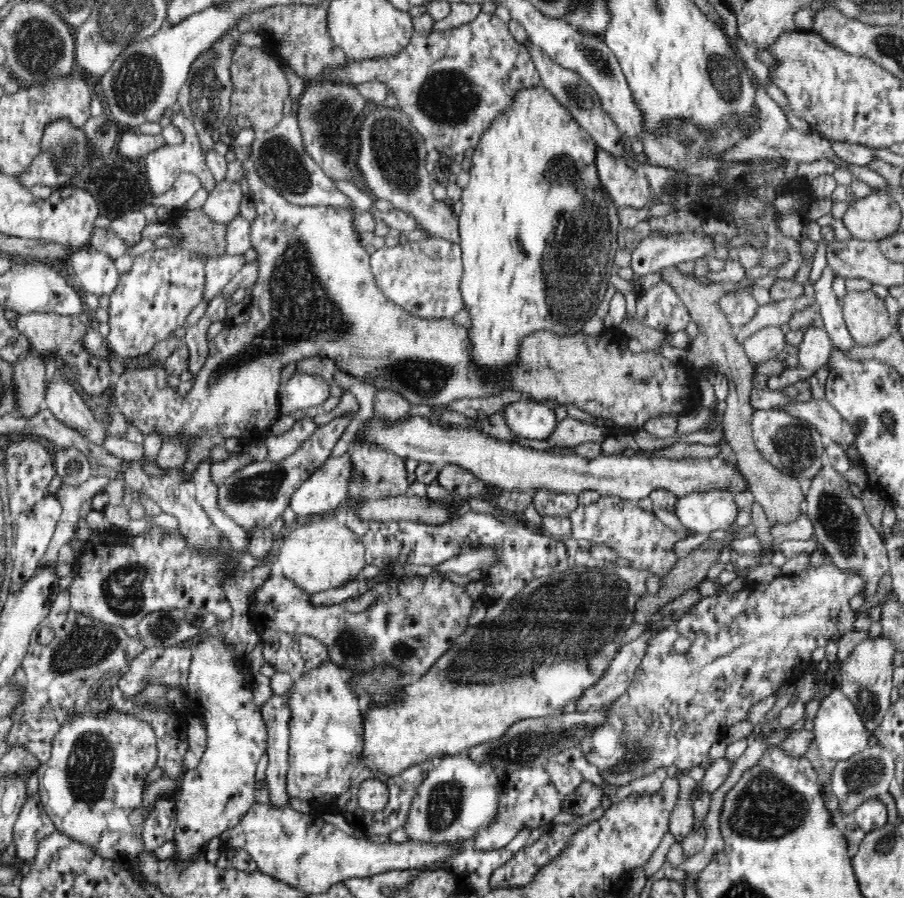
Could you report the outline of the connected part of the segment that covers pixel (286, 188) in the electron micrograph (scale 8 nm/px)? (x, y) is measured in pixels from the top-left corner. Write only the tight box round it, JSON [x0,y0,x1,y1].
[246,113,356,210]

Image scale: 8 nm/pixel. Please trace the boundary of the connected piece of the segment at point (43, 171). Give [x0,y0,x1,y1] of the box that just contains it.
[16,151,62,189]

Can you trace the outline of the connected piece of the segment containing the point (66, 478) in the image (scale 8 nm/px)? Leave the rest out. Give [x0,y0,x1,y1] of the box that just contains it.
[56,447,91,486]

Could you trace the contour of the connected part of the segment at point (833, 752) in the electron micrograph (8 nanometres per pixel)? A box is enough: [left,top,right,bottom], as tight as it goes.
[813,689,872,760]

